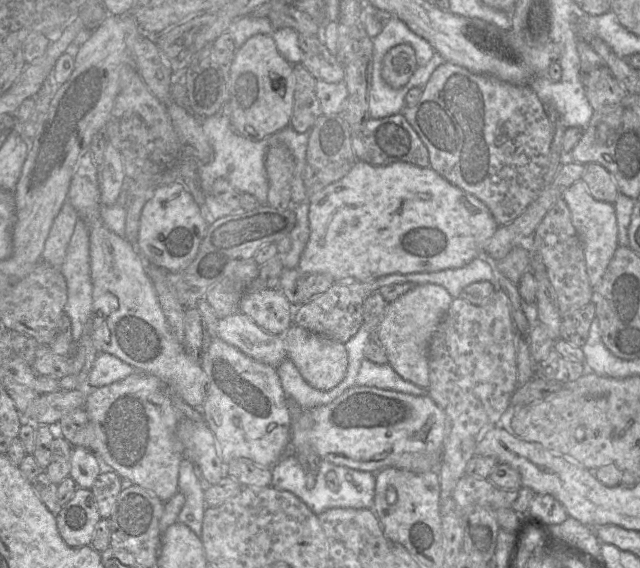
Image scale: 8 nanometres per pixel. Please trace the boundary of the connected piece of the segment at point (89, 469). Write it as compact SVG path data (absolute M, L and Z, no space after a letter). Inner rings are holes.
M73 447L69 476L78 487L91 489L103 469L105 467L93 452L81 447Z

